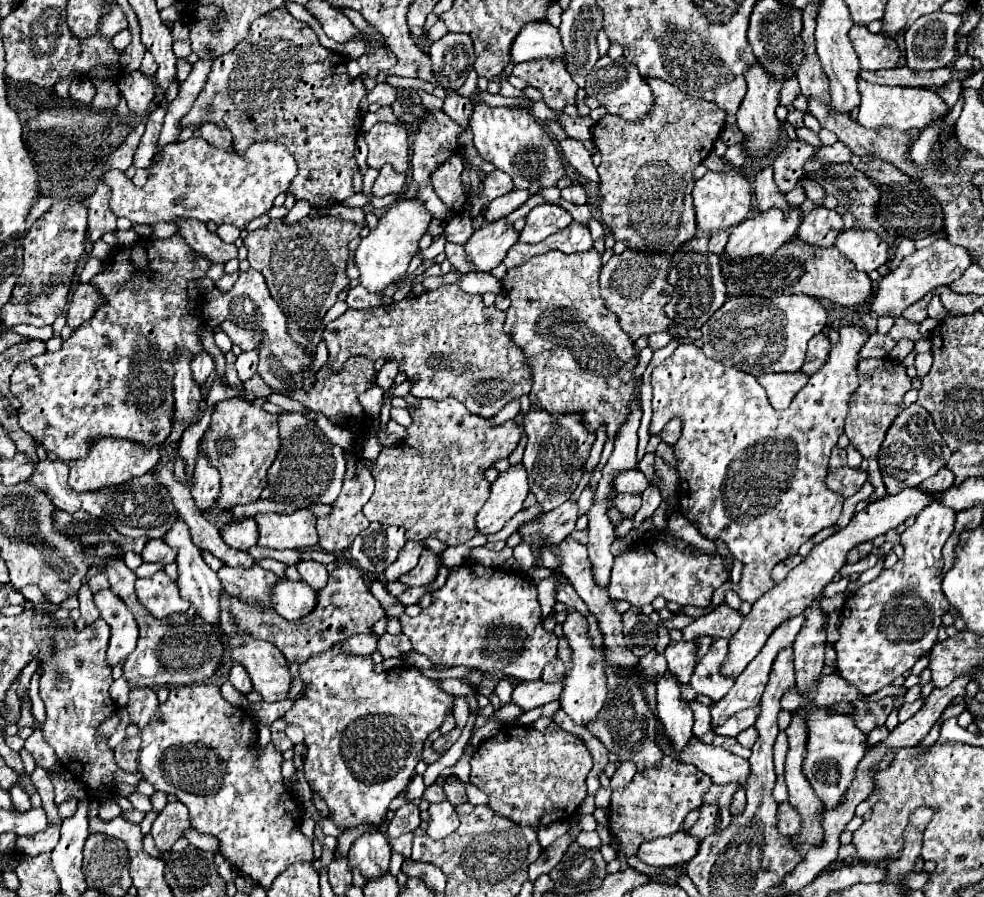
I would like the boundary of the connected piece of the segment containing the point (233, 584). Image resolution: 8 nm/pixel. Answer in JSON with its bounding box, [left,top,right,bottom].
[218,564,278,608]

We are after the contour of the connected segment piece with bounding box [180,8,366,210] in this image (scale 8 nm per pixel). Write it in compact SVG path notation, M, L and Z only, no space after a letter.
M276 8L252 22L250 34L234 50L216 58L206 86L180 124L182 128L200 128L204 122L214 122L230 128L236 152L246 150L252 142L276 138L276 142L288 146L298 162L298 176L292 180L290 192L296 200L308 200L312 208L328 210L354 194L352 174L358 170L354 146L362 128L362 114L358 106L364 94L366 90L362 80L348 76L346 58L342 54L324 48L318 42L316 32L306 22L290 16L286 8Z

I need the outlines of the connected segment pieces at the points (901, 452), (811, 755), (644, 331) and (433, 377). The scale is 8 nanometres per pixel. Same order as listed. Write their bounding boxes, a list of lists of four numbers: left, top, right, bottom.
[[878,404,950,494],[802,708,866,806],[600,248,672,342],[324,284,532,418]]

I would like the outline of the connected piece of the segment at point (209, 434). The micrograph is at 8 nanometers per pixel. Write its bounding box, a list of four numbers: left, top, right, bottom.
[200,398,278,510]

